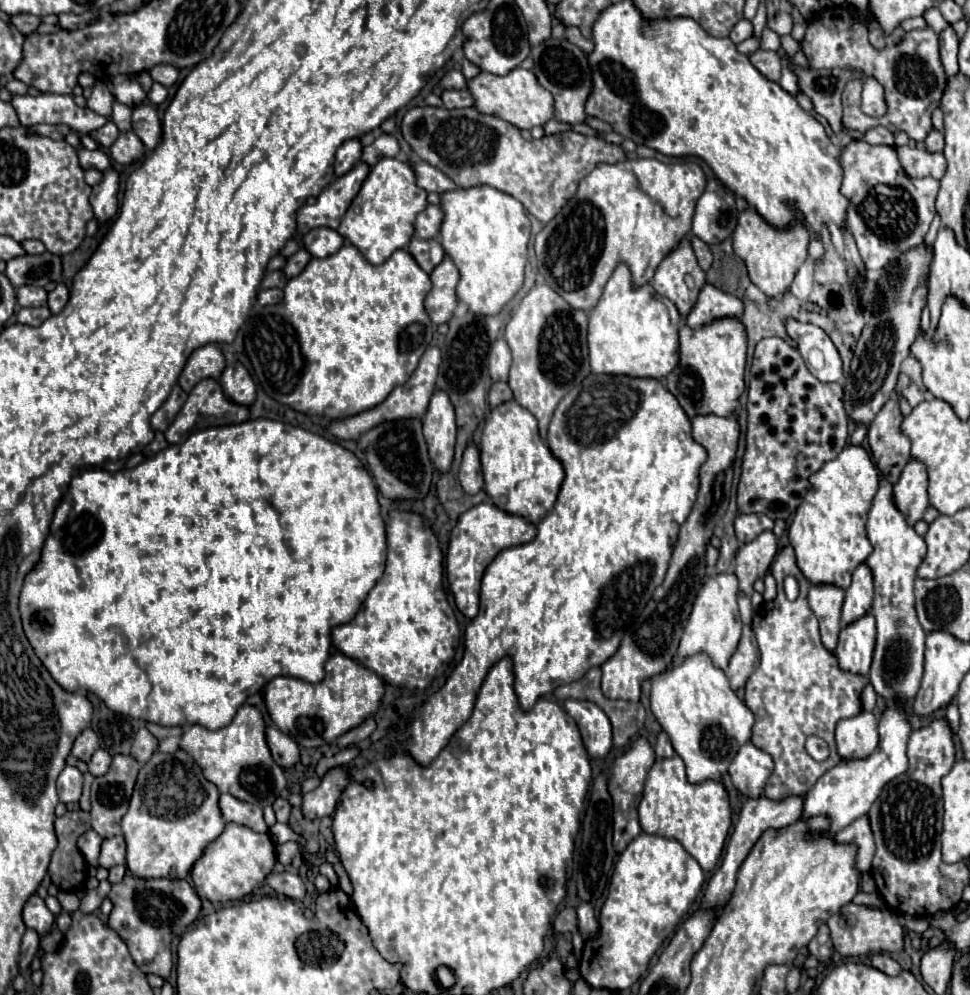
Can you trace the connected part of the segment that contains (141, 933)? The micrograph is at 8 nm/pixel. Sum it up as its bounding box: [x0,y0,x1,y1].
[107,872,201,978]

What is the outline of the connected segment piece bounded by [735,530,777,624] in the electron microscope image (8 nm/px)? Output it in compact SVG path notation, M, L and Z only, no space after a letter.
M771 530L761 532L755 540L743 544L735 558L735 576L739 578L739 610L743 624L751 624L755 614L751 606L753 582L763 578L777 554L777 536Z

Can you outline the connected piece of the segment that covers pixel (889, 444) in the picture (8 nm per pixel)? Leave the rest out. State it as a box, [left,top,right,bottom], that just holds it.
[869,396,911,482]

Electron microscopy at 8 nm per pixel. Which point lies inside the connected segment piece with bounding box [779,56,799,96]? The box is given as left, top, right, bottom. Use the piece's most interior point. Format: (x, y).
(789, 81)

